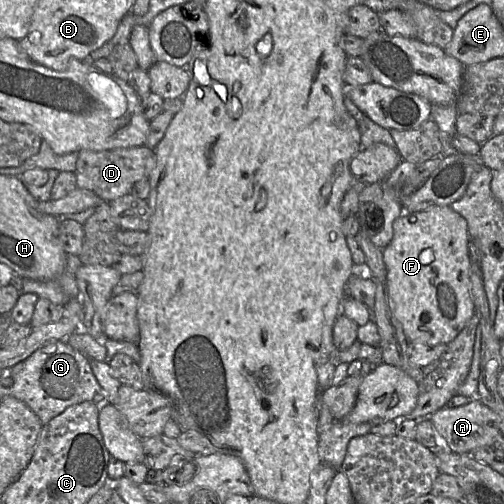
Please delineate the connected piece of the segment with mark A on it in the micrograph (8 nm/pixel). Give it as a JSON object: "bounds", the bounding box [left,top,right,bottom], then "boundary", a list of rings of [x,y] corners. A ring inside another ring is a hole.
{"bounds":[430,400,502,453],"boundary":[[[471,400],[459,407],[444,406],[433,413],[430,420],[449,448],[457,453],[469,453],[482,446],[493,446],[497,436],[502,434],[499,415],[479,400]]]}

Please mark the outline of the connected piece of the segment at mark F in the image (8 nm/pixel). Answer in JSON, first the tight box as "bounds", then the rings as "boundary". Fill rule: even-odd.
{"bounds":[383,206,474,344],"boundary":[[[450,206],[403,213],[393,223],[393,237],[383,249],[391,309],[408,342],[448,344],[474,314],[466,220]]]}

